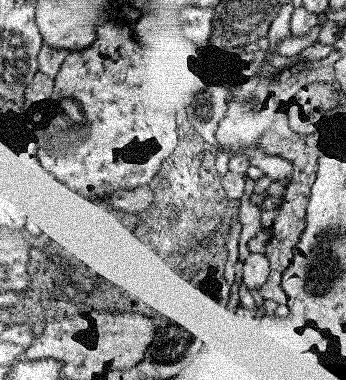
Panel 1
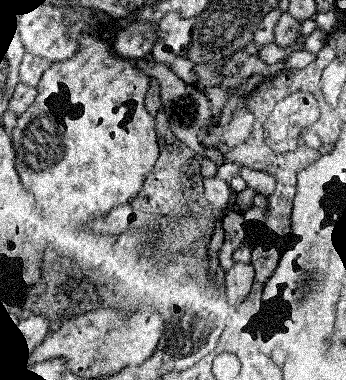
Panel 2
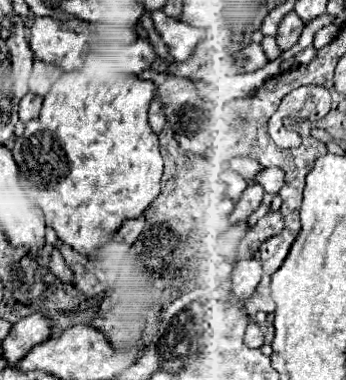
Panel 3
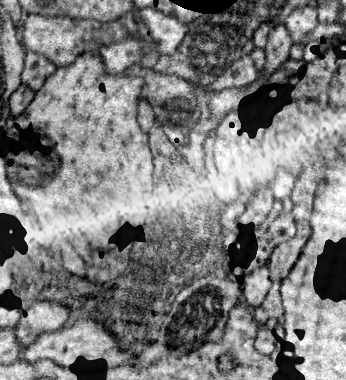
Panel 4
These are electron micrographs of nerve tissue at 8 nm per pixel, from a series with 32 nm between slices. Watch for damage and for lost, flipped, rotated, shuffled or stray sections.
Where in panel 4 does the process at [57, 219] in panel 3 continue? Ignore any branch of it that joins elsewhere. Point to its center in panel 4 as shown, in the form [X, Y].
[79, 158]

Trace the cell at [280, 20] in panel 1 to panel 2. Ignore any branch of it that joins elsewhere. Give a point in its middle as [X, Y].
[265, 34]

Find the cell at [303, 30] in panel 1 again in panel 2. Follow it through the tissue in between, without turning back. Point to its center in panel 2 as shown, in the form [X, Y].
[288, 28]

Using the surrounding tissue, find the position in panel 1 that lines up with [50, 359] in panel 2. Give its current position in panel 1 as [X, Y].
[38, 362]

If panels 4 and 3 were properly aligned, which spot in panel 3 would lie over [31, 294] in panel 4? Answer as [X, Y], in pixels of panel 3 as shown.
[22, 306]

